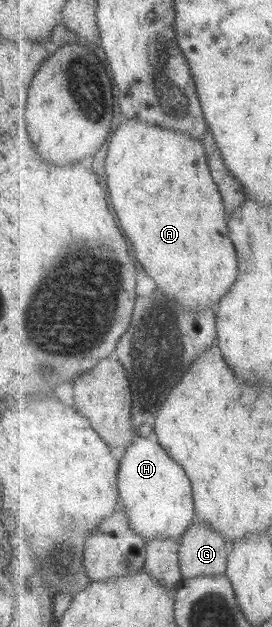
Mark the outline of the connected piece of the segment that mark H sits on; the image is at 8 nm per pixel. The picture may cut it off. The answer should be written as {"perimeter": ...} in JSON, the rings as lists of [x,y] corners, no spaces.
{"perimeter":[[[139,435],[127,448],[120,466],[120,492],[120,506],[128,511],[134,531],[148,541],[158,537],[180,540],[198,521],[194,485],[188,471],[154,435],[148,438]]]}

